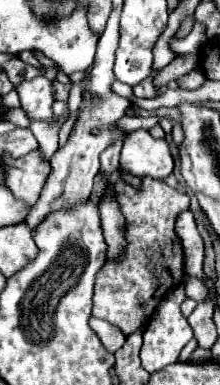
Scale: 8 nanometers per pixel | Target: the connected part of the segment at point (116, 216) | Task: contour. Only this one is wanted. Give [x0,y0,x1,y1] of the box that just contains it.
[99,193,125,259]

